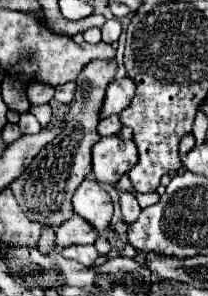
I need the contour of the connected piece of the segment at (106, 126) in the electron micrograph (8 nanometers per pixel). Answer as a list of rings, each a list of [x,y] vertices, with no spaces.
[[[118,115],[104,117],[104,119],[100,119],[100,123],[98,123],[98,133],[100,133],[102,137],[106,137],[106,135],[118,135],[120,129],[122,129],[122,121],[120,121]]]

